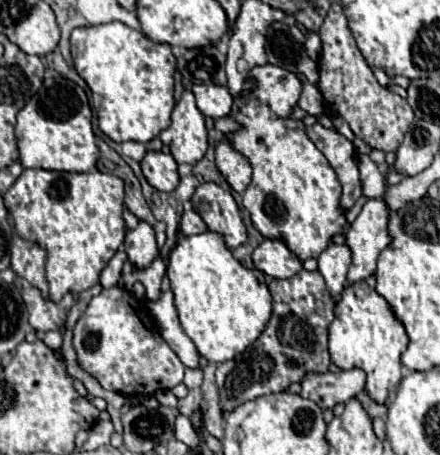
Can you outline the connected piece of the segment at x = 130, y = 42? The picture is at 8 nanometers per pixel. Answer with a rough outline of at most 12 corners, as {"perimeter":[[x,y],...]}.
{"perimeter":[[122,22],[76,28],[76,72],[114,142],[170,126],[170,44]]}

